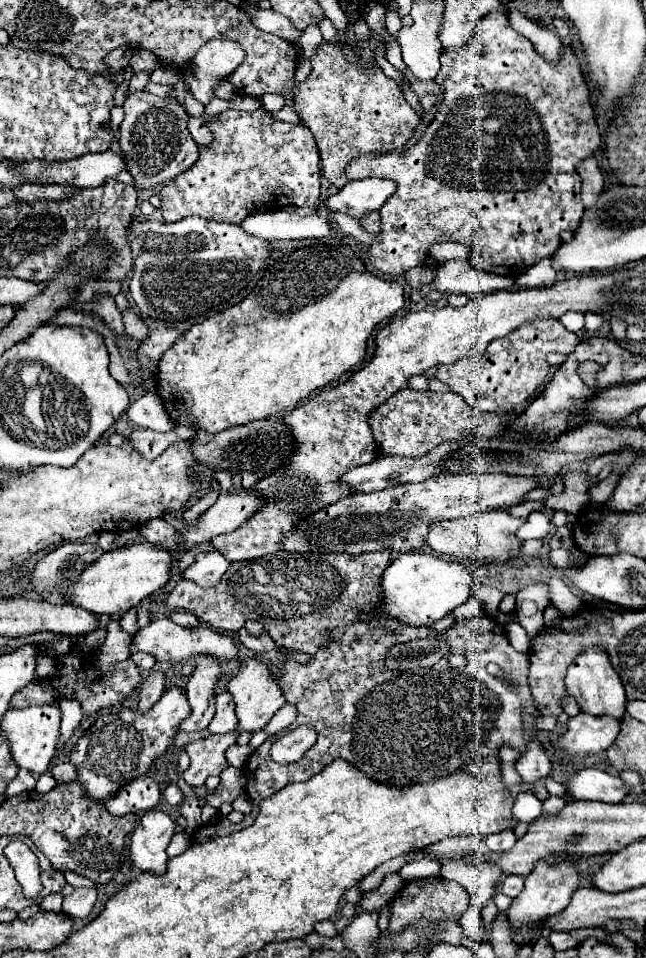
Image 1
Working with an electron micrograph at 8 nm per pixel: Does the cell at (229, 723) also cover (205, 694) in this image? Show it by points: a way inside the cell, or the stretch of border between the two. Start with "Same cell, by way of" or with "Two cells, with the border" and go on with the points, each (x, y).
Two cells, with the border (208, 729), (209, 725), (211, 724), (211, 721), (214, 719), (214, 716), (216, 715), (216, 695)

